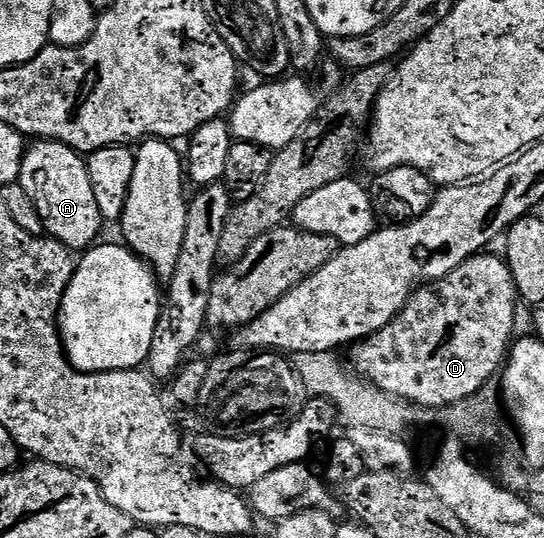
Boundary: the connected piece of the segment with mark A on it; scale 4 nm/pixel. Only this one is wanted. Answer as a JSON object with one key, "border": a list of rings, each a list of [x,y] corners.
{"border":[[[33,140],[24,150],[18,184],[30,195],[30,203],[38,207],[47,236],[73,251],[87,251],[97,244],[96,236],[106,222],[94,200],[94,187],[90,187],[87,160],[75,149],[57,141]]]}

